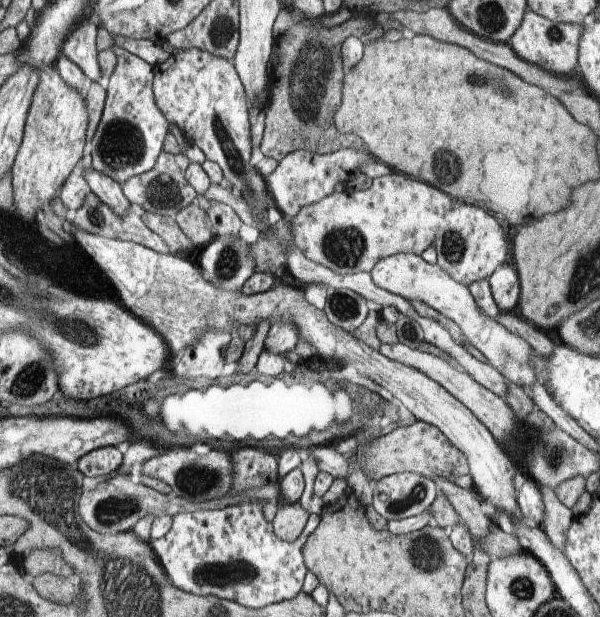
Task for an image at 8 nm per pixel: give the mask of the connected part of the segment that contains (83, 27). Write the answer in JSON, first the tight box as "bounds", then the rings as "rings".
{"bounds":[61,16,102,83],"rings":[[[91,16],[87,17],[77,25],[77,29],[73,29],[61,49],[62,56],[69,57],[85,73],[88,83],[102,79],[96,49],[97,33],[97,23]]]}

